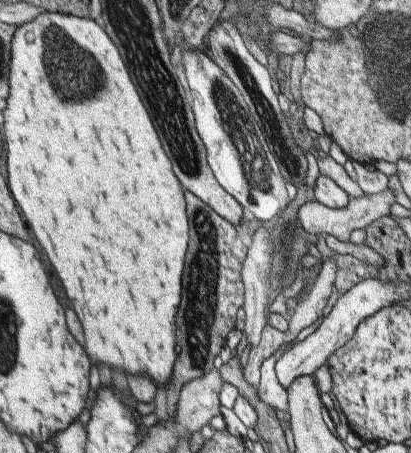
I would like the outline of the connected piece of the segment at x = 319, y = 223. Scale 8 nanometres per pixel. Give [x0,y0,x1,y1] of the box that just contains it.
[293,188,395,241]

